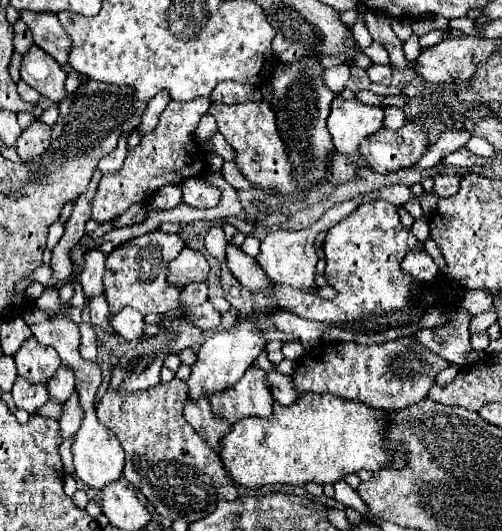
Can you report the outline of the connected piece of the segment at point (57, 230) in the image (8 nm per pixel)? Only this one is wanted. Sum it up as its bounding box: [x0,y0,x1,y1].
[46,218,64,250]

